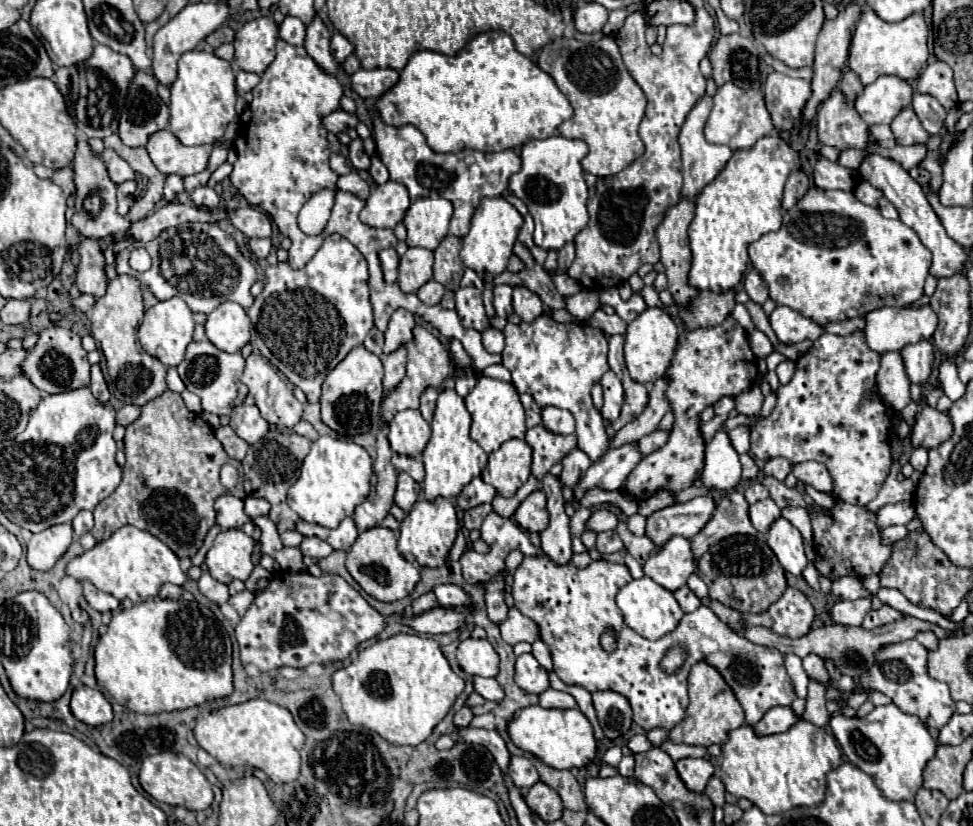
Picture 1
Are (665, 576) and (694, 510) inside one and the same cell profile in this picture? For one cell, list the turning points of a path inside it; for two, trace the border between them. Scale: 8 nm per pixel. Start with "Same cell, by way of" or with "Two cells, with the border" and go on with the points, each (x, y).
Two cells, with the border (655, 548), (661, 548), (668, 540), (670, 540), (670, 538), (673, 538), (675, 535), (682, 535), (683, 537), (690, 538)

